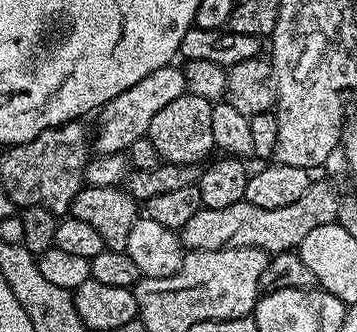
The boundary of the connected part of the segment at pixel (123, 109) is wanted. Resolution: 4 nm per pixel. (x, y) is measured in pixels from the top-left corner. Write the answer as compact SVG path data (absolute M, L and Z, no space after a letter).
M181 66L161 67L156 69L156 73L148 73L144 81L136 81L132 89L124 89L124 93L112 97L112 101L105 103L97 112L98 128L92 131L93 150L100 155L111 155L117 151L129 152L132 141L143 138L149 132L152 117L156 117L156 113L160 113L164 105L185 94L186 78Z

